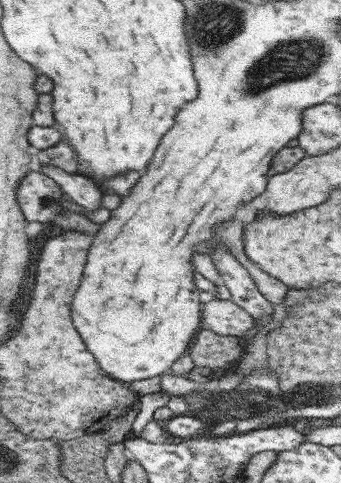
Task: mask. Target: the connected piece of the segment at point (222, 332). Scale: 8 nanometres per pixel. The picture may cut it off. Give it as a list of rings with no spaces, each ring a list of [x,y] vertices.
[[[214,298],[204,305],[205,330],[219,336],[240,337],[254,326],[256,321],[230,299]]]

